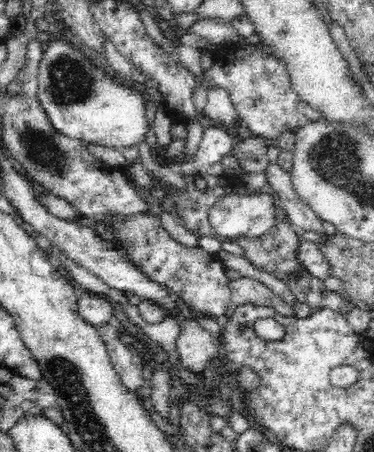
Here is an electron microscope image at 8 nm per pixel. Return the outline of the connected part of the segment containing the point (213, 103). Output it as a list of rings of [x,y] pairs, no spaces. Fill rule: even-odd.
[[[224,88],[207,89],[207,102],[203,114],[209,123],[221,122],[222,126],[241,126],[237,123],[240,116],[232,104],[229,93]]]

